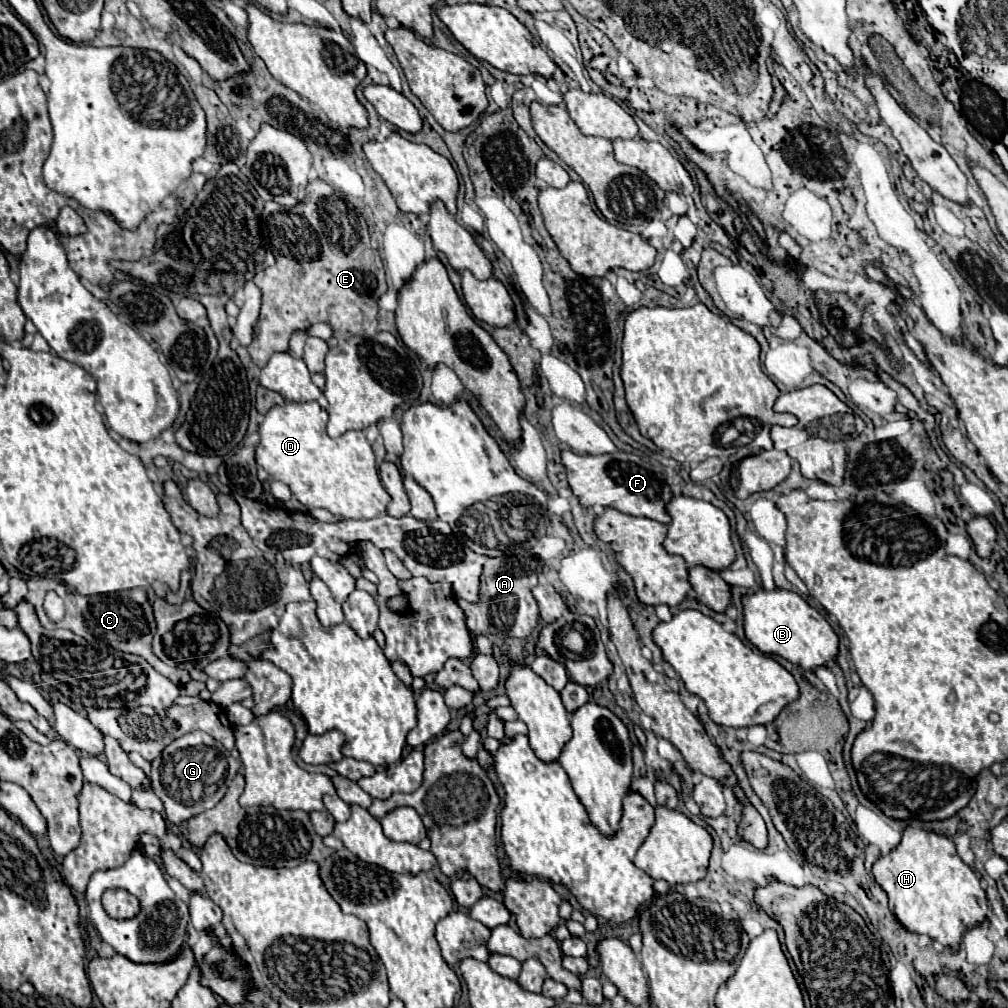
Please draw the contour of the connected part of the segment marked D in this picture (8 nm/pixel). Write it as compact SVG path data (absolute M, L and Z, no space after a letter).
M318 401L274 405L264 415L264 421L258 427L260 443L256 447L256 463L264 467L274 481L282 481L284 485L288 485L292 495L308 509L324 507L330 513L346 519L374 519L378 515L384 515L390 497L386 497L386 489L382 487L376 473L374 453L370 443L366 441L364 431L348 431L346 435L332 439L326 435L326 421L328 413L324 407L318 405Z

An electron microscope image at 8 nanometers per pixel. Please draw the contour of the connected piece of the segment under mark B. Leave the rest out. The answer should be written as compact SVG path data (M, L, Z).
M758 589L742 595L742 623L746 639L766 655L780 655L802 669L812 671L818 665L834 661L838 653L838 637L828 621L812 609L798 593L786 589Z

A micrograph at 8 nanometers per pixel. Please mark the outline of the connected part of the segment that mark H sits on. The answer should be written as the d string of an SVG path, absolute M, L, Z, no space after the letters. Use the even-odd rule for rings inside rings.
M908 827L900 845L880 857L872 873L876 883L886 891L890 911L912 933L928 935L950 951L960 949L964 933L978 927L988 917L988 899L980 887L978 875L966 865L954 847L954 841L918 827Z

